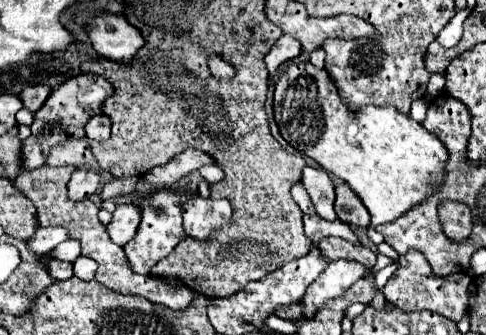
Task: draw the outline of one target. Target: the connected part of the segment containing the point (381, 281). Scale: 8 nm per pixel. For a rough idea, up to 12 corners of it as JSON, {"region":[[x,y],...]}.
{"region":[[388,256],[396,261],[375,274],[378,288],[386,284],[398,268],[398,256]]}

